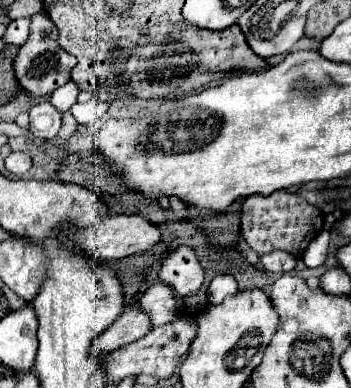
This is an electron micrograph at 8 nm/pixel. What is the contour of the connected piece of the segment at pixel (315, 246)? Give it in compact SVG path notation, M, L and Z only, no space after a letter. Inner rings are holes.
M322 230L306 248L306 252L302 254L302 260L308 268L318 268L326 262L328 258L328 242L330 242L330 232Z

